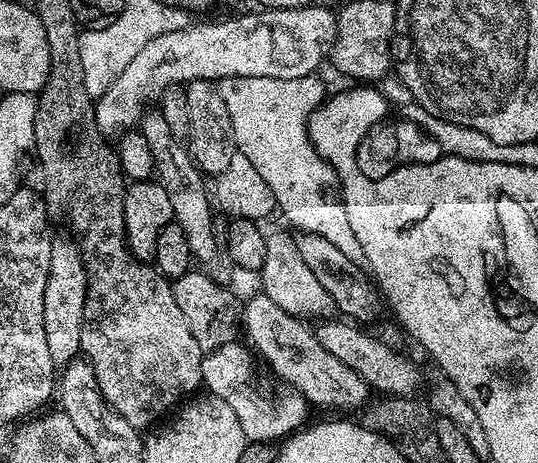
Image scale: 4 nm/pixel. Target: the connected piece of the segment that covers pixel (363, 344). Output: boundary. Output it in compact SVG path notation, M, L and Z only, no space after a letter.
M320 321L313 330L315 337L325 348L325 352L337 356L337 360L341 360L341 364L349 364L349 368L353 368L353 372L357 372L357 376L364 378L372 391L380 390L378 392L380 395L396 398L410 398L418 395L419 385L423 382L423 374L405 355L390 350L385 343L378 342L377 339L366 334L363 331L366 329L360 328L350 321L333 321Z

